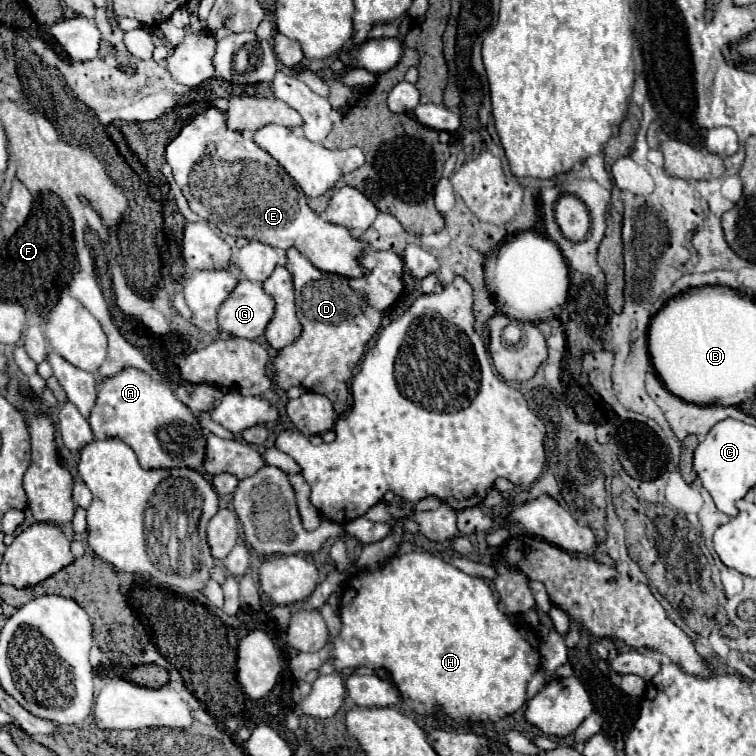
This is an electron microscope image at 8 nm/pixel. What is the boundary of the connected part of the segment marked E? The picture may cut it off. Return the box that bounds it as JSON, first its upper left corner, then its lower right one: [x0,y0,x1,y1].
[166,108,368,278]

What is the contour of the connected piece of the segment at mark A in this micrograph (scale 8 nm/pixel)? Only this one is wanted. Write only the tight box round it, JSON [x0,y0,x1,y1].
[90,370,206,468]

